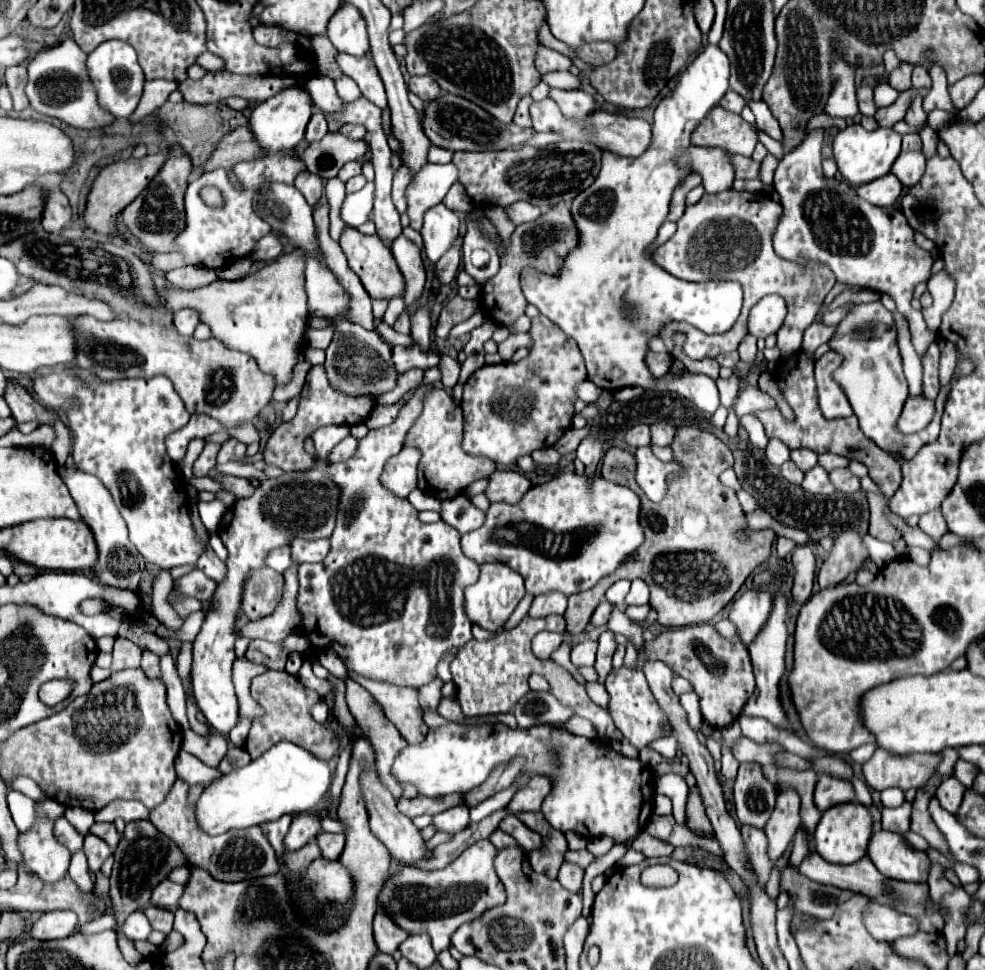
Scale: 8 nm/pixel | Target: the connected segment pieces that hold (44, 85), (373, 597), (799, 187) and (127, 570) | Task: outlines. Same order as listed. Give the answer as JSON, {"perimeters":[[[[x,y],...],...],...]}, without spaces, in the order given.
{"perimeters":[[[[72,37],[64,39],[56,47],[40,51],[28,63],[28,83],[26,83],[26,97],[30,107],[40,115],[56,117],[72,127],[80,129],[102,129],[116,121],[116,117],[98,105],[98,95],[94,95],[94,85],[90,81],[86,69],[88,55],[78,49]]],[[[432,387],[416,389],[392,425],[370,429],[368,435],[360,439],[360,447],[352,459],[332,465],[316,463],[316,469],[332,473],[332,479],[342,487],[342,497],[328,557],[320,565],[302,563],[298,567],[300,589],[296,607],[298,613],[302,613],[304,633],[306,629],[312,631],[306,633],[310,647],[316,651],[326,647],[334,649],[348,671],[402,687],[422,687],[436,679],[440,657],[450,647],[462,647],[472,639],[472,623],[464,613],[464,587],[476,583],[480,573],[480,565],[462,553],[460,533],[452,525],[444,521],[436,525],[420,523],[418,511],[408,499],[398,499],[380,485],[380,473],[386,461],[402,449],[408,429],[422,411],[422,397],[430,389]]],[[[822,129],[808,133],[798,149],[784,155],[774,173],[774,189],[784,209],[774,233],[774,251],[798,265],[826,265],[832,269],[838,283],[888,293],[896,309],[910,321],[914,349],[922,355],[926,345],[936,341],[936,333],[926,329],[922,313],[914,311],[910,301],[914,287],[930,277],[930,253],[914,243],[914,231],[908,227],[898,207],[870,205],[862,201],[846,181],[842,191],[842,183],[836,185],[836,181],[824,177],[820,155],[822,133]]],[[[66,467],[64,469],[64,483],[76,501],[76,507],[82,515],[82,519],[88,523],[92,529],[96,543],[98,543],[98,563],[94,565],[94,573],[100,583],[136,591],[142,571],[144,571],[144,557],[134,549],[134,545],[128,539],[128,529],[126,523],[122,521],[122,515],[118,513],[118,507],[114,505],[114,499],[110,497],[110,491],[98,481],[98,477],[78,469],[78,467]]]]}

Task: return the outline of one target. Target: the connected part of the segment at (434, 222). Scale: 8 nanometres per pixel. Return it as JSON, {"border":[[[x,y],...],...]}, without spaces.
{"border":[[[438,203],[426,211],[420,233],[424,237],[426,257],[432,263],[436,263],[448,249],[452,249],[458,237],[458,225],[458,217],[444,203]]]}

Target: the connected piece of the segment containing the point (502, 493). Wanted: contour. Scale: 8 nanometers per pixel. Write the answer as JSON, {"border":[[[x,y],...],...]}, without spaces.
{"border":[[[496,471],[494,475],[490,475],[490,485],[486,489],[488,499],[494,501],[508,501],[508,503],[516,503],[520,501],[520,497],[530,489],[530,481],[518,473],[518,471]]]}

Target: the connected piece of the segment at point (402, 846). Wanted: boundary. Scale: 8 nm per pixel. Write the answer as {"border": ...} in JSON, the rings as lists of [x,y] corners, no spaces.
{"border":[[[374,771],[362,773],[362,793],[366,797],[366,805],[368,805],[368,813],[370,813],[370,829],[386,845],[392,859],[406,863],[406,865],[414,865],[418,861],[432,857],[432,851],[426,849],[426,839],[420,835],[420,829],[412,823],[412,819],[404,817],[396,809],[396,799],[390,797],[390,791],[380,783],[378,773],[374,773]]]}

